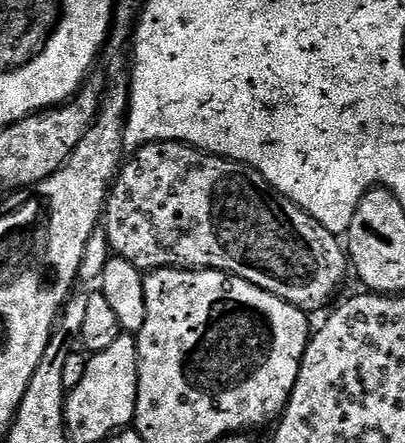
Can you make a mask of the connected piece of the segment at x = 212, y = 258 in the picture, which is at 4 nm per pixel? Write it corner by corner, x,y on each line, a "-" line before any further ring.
158,140
152,144
146,144
144,148
134,149
132,156
135,157
132,160
130,157
119,169
119,177
115,180
115,184
107,196
107,211
103,213
101,227
107,231
107,244
112,253
125,258
125,262
132,264
140,272
146,274
155,272
159,268
194,268
196,270
212,268
214,272
227,272
269,294
277,294
277,298
297,306
308,314
321,311
338,294
347,272
349,276
349,261
340,237
334,232
325,230
325,226
321,226
321,222
317,222
317,218
303,212
301,206
297,206
289,198
285,198
271,186
260,172
253,170
248,164
242,164
224,156
209,156
197,148
191,148
187,144
178,144
172,140

